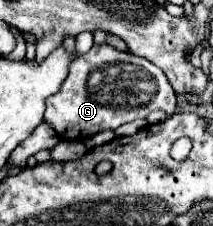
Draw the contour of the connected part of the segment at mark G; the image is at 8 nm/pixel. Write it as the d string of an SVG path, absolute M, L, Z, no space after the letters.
M99 45L71 63L71 71L59 93L47 99L45 121L53 125L61 139L85 139L99 131L145 119L155 109L163 109L171 115L175 105L177 97L173 87L157 65L133 53L121 53L115 47Z

